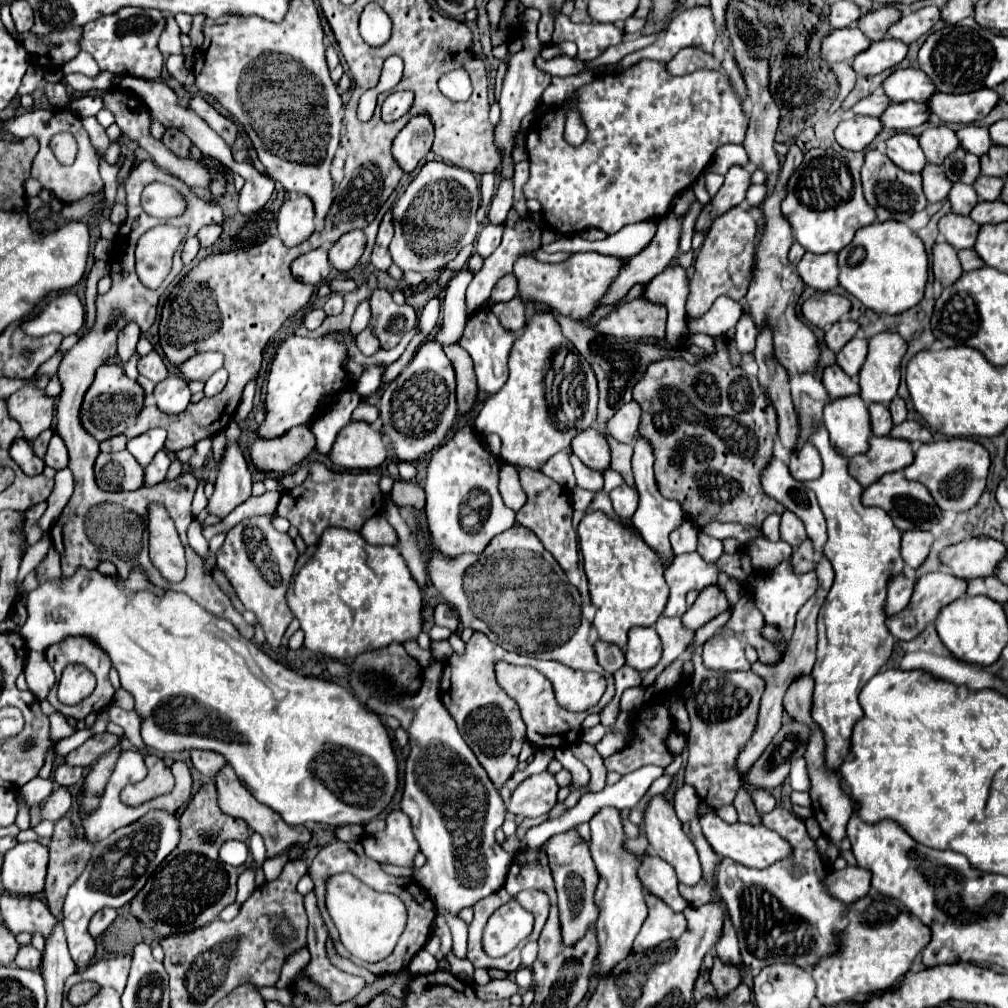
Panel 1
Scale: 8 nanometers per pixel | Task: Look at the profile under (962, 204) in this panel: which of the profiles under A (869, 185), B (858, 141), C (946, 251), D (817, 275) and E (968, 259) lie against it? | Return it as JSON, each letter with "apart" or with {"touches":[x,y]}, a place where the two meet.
{"A":"apart","B":"apart","C":"apart","D":"apart","E":"apart"}

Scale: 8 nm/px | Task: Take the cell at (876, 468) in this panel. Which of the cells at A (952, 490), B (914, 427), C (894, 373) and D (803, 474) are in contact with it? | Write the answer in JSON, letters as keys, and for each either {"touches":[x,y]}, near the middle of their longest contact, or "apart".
{"A":{"touches":[911,463]},"B":{"touches":[900,438]},"C":"apart","D":"apart"}

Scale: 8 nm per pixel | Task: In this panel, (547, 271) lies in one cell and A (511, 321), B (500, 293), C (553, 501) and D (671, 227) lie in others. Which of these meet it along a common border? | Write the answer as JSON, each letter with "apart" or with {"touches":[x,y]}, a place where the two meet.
{"A":{"touches":[521,299]},"B":{"touches":[516,282]},"C":"apart","D":{"touches":[611,282]}}

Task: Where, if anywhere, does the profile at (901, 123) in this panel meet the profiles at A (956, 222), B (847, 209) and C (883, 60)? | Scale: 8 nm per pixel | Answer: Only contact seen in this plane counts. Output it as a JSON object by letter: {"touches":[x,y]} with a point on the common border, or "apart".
{"A":"apart","B":"apart","C":"apart"}

